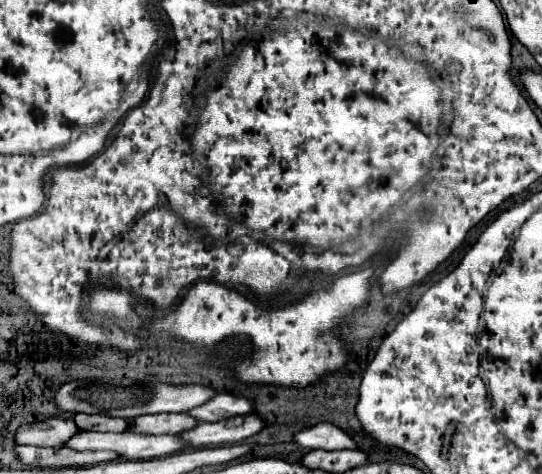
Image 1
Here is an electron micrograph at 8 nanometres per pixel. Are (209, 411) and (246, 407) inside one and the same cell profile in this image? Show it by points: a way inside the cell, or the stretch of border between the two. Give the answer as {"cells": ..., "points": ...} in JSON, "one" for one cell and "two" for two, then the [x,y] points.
{"cells":"one","points":[[211,406]]}

